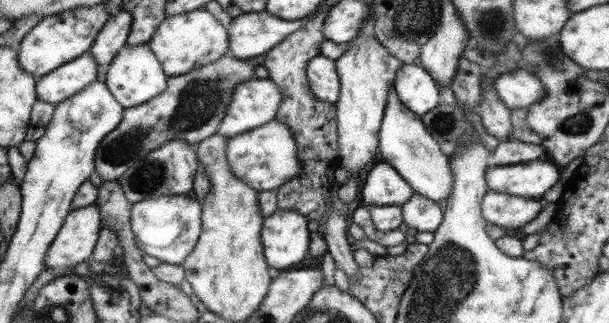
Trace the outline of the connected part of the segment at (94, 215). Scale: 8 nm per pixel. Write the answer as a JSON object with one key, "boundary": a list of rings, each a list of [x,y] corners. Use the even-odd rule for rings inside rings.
{"boundary":[[[96,204],[73,208],[45,256],[45,267],[69,268],[87,261],[100,239],[101,213]]]}

